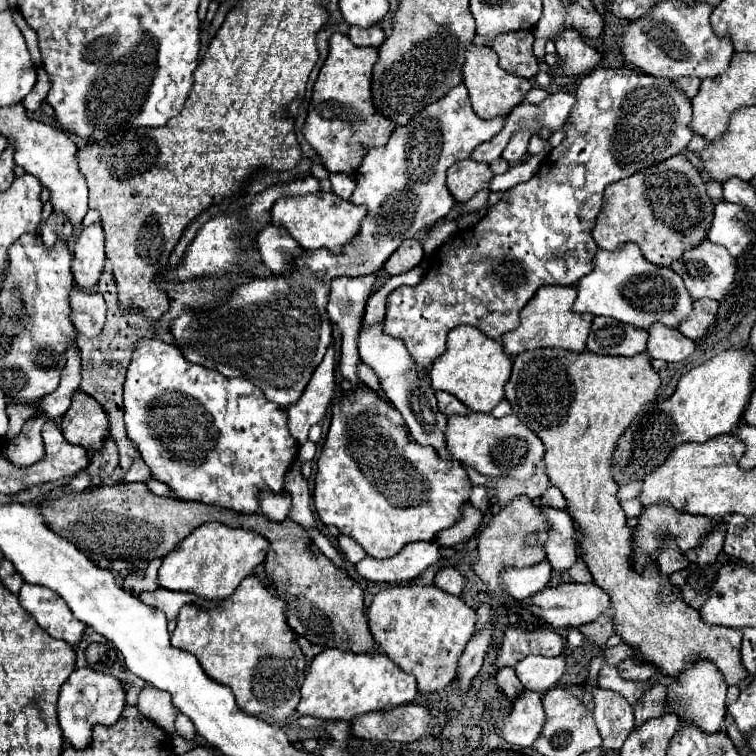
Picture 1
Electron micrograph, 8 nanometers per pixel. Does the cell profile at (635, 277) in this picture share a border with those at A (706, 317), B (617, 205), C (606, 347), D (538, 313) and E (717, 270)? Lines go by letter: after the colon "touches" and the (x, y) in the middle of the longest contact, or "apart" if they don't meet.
A: touches (689, 315)
B: touches (640, 251)
C: touches (623, 322)
D: touches (577, 311)
E: touches (683, 282)

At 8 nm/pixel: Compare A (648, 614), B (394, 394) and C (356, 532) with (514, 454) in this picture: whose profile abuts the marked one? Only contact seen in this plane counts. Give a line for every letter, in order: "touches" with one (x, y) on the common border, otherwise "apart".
A: touches (533, 432)
B: touches (445, 431)
C: touches (460, 462)

